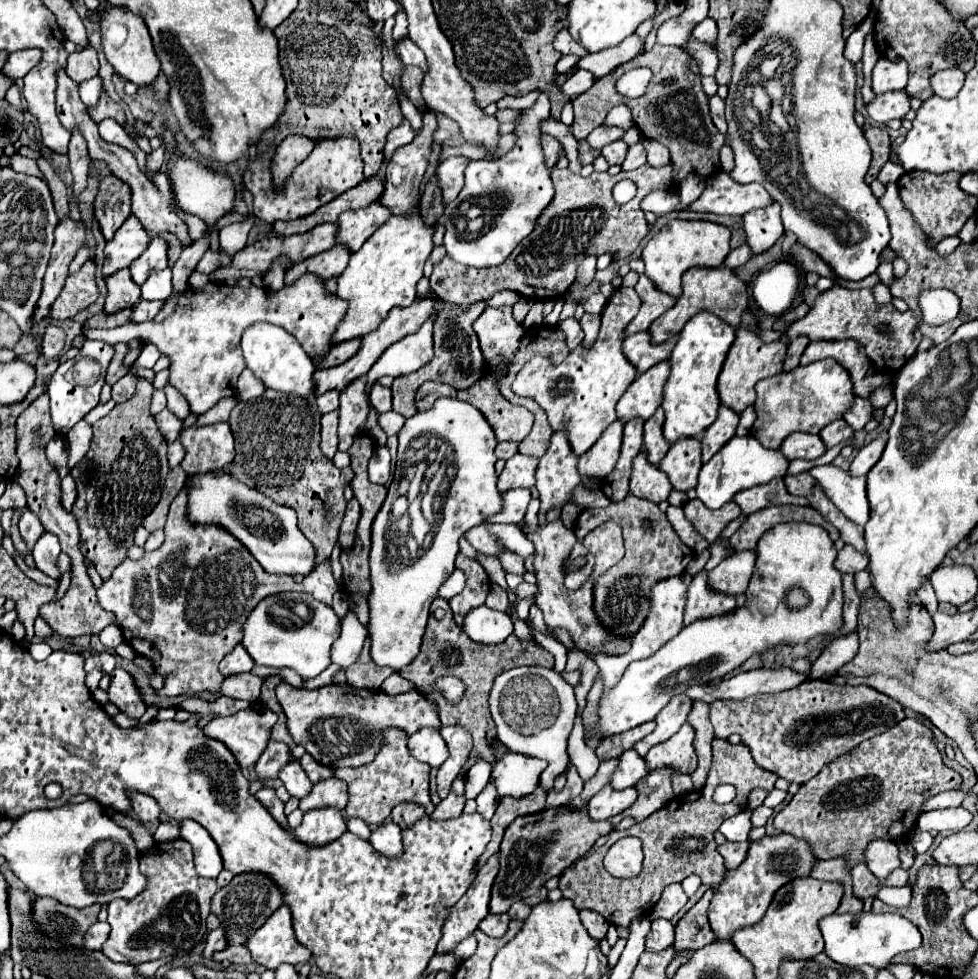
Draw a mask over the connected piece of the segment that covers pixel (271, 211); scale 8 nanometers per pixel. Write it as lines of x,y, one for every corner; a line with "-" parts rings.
352,137
316,141
314,151
294,169
294,173
286,181
282,193
274,193
274,189
272,189
270,167
268,167
272,155
274,155
274,147
268,153
256,157
256,161
244,173
244,185
254,197
254,215
266,223
274,223
278,219
290,221
290,219
310,215
320,205
332,201
340,193
344,193
344,191
348,191
348,189
352,189
364,181
360,147
358,147
356,139
352,139

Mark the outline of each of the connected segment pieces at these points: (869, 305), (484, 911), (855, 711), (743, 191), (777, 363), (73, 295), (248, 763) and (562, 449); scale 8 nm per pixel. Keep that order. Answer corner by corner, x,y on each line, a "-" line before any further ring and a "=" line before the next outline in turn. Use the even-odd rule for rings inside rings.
834,285
832,289
818,295
816,303
808,311
808,315
796,323
790,325
786,331
788,339
794,339
798,335
806,335
810,341
818,339
854,339
858,341
870,361
880,369
884,375
896,377
896,373
904,367
904,363
914,357
922,335
916,327
916,319
910,311
900,313
892,303
878,305
872,297
870,289
848,289
-
878,325
886,325
888,329
882,331
=
494,853
486,861
486,865
478,871
476,879
472,881
464,897
448,911
448,917
442,927
442,939
436,949
438,953
452,951
462,939
466,939
468,935
472,935
474,929
478,929
480,919
488,915
490,891
498,869
500,869
500,855
=
806,679
802,685
778,693
752,695
742,701
710,703
710,721
718,739
732,733
742,737
758,767
792,781
806,783
840,755
872,739
904,719
904,707
868,685
836,685
824,679
=
724,171
710,177
710,187
698,201
690,205
694,211
712,211
712,213
728,213
728,215
744,215
750,209
764,207
772,201
764,187
758,183
740,185
728,179
-
708,201
708,203
706,203
-
726,205
726,211
724,211
=
746,309
742,313
740,325
736,327
736,339
728,351
724,371
720,373
720,401
722,401
722,405
728,405
738,413
742,413
748,405
754,405
754,399
756,399
754,385
760,379
780,373
786,353
788,353
788,343
784,343
782,339
766,343
754,329
758,329
758,317
754,315
754,311
=
90,259
78,273
66,279
66,287
50,307
52,319
70,319
98,299
100,291
96,285
96,263
=
254,703
252,707
244,709
244,711
238,711
234,715
228,715
228,717
216,717
212,719
206,727
204,727
204,733
208,737
214,737
214,739
220,739
236,757
236,761
240,763
240,767
252,767
256,763
256,759
262,755
264,747
268,745
270,741
270,731
272,727
276,725
276,713
270,711
266,705
262,703
=
556,431
552,435
546,455
538,463
536,489
540,493
540,519
552,507
566,505
572,489
580,483
578,455
572,451
568,431

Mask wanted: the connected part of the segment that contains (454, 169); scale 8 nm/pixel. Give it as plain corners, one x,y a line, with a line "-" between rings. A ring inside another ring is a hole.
450,157
446,161
438,163
436,175
438,175
438,183
442,187
444,193
444,203
450,203
458,197
460,189
464,187
464,169
470,163
468,157

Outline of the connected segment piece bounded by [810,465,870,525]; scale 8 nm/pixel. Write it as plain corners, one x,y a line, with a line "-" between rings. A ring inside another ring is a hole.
834,465
812,467
810,475
818,479
824,493
850,521
856,525
868,523
870,503
866,495
866,477
852,477

